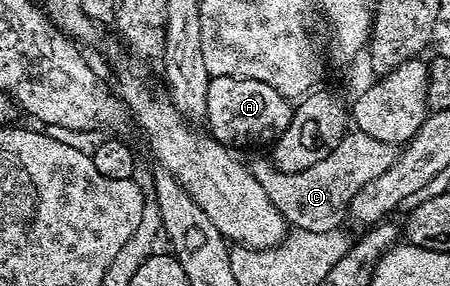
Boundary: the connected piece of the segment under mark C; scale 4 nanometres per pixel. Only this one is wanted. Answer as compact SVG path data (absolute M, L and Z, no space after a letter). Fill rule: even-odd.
M360 131L346 132L345 137L320 163L307 167L307 171L288 173L278 169L272 160L248 162L249 170L255 175L259 187L267 191L267 199L275 203L275 207L285 216L286 222L294 228L305 231L331 231L342 228L349 212L351 199L367 183L379 179L383 171L397 161L398 150L379 139L371 139L371 135Z

